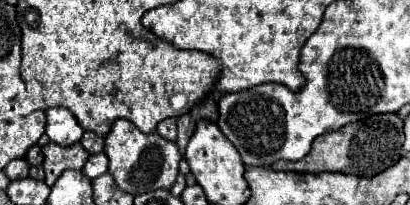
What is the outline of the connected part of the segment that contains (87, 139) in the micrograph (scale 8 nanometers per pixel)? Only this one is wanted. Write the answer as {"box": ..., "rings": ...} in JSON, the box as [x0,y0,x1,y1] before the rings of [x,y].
{"box":[80,131,104,153],"rings":[[[86,131],[80,139],[80,143],[86,147],[88,153],[100,153],[104,149],[104,137],[92,133],[92,131]]]}

